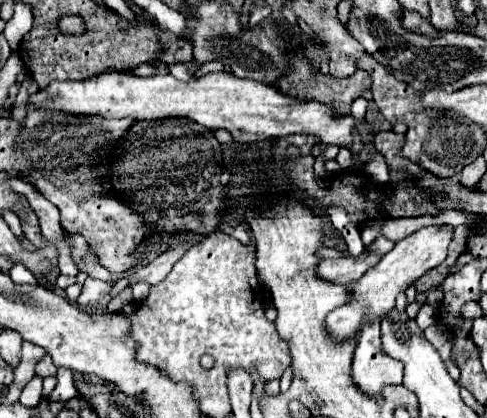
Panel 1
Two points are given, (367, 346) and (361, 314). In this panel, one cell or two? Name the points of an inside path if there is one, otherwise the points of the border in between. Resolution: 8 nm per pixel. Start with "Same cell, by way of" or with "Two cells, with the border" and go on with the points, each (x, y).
Two cells, with the border (356, 340), (358, 336), (361, 334), (361, 331), (368, 324), (372, 324), (372, 322), (380, 322)

